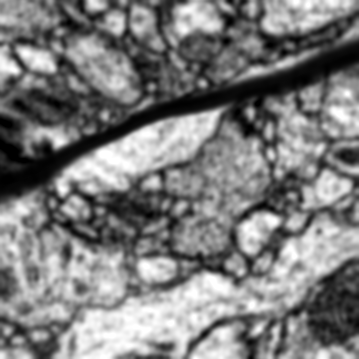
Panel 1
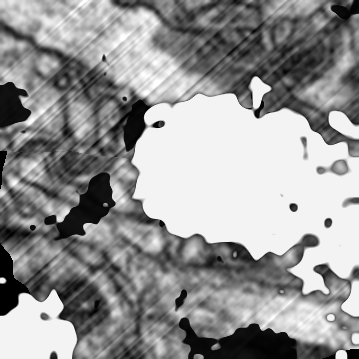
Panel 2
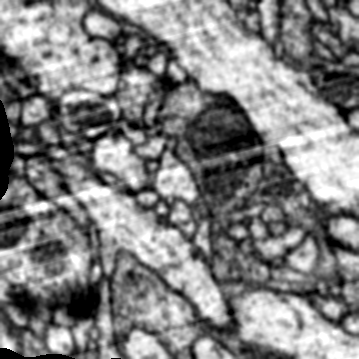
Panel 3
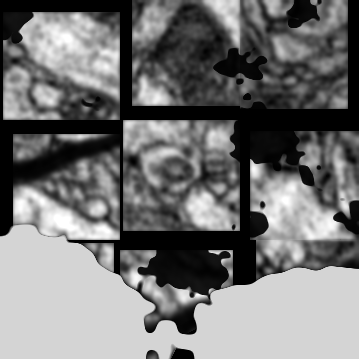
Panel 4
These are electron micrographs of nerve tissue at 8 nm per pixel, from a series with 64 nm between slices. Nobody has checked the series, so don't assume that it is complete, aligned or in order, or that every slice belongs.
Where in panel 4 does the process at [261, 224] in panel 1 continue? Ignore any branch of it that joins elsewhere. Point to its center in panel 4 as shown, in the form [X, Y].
[156, 101]

